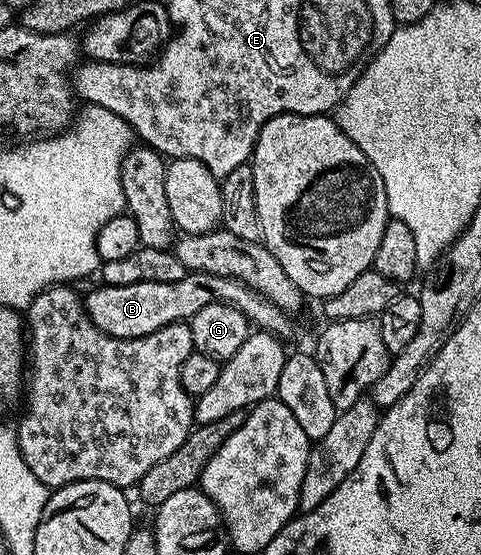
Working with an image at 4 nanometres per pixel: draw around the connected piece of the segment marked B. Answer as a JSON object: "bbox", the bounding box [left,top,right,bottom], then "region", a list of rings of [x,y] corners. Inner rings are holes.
{"bbox":[85,272,292,339],"region":[[[188,272],[185,279],[177,279],[177,283],[129,283],[128,285],[103,283],[100,286],[100,289],[93,290],[89,295],[86,294],[85,311],[97,328],[105,331],[105,335],[117,339],[137,339],[145,335],[153,335],[153,331],[161,331],[161,327],[169,327],[178,321],[190,322],[191,317],[197,315],[197,311],[201,311],[201,307],[209,307],[209,303],[217,303],[218,301],[237,307],[237,311],[241,311],[241,315],[245,315],[256,330],[272,333],[273,336],[280,339],[287,339],[291,333],[292,318],[288,314],[282,313],[276,305],[269,303],[269,299],[265,299],[245,283],[221,275]]]}

